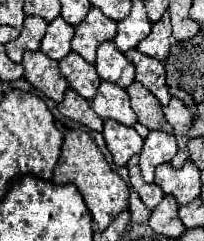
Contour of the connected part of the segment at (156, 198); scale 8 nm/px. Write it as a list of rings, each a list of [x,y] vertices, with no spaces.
[[[133,156],[127,164],[129,168],[129,176],[131,176],[131,186],[133,190],[141,196],[143,204],[153,210],[161,200],[163,200],[163,190],[157,186],[157,184],[147,184],[143,182],[143,176],[141,176],[141,170],[139,170],[139,156]]]

